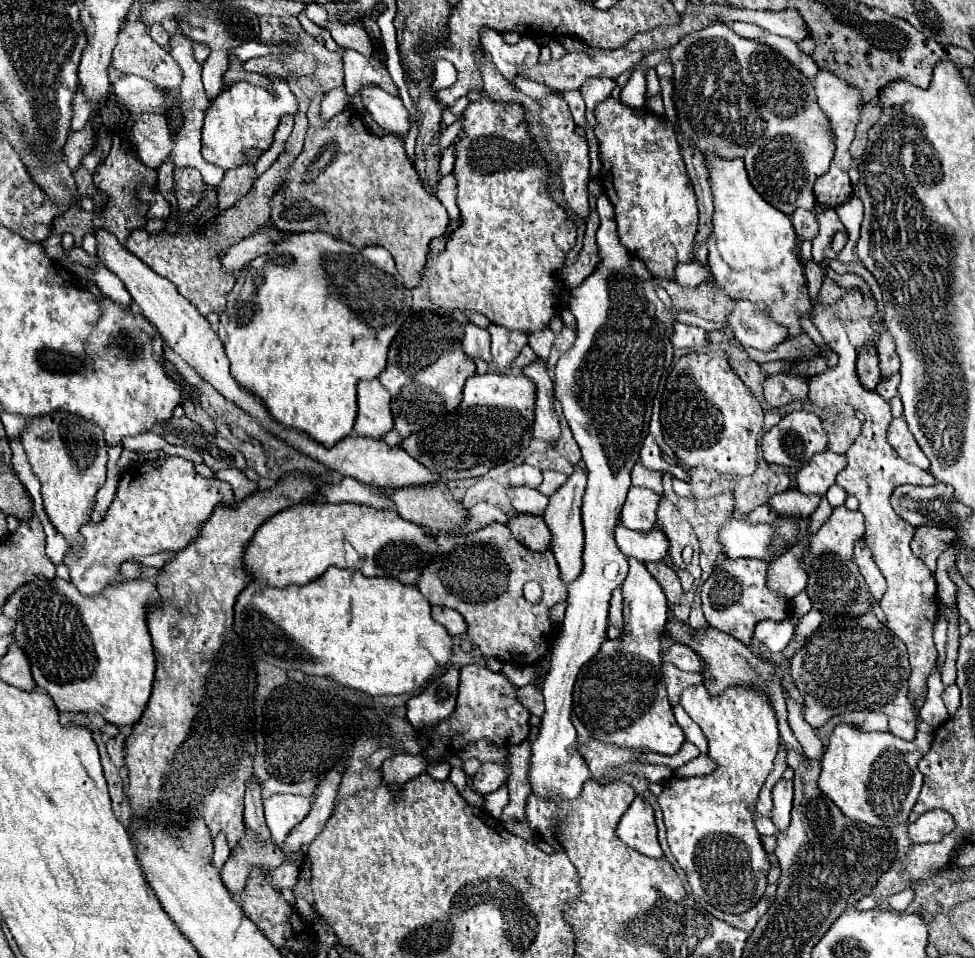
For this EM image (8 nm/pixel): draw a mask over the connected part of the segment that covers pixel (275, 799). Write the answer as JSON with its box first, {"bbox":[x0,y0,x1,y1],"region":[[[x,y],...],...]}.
{"bbox":[263,795,311,862],"region":[[[271,795],[263,801],[265,807],[265,821],[271,833],[271,841],[283,851],[288,860],[293,862],[303,858],[302,850],[288,853],[285,851],[285,839],[291,829],[303,821],[303,817],[311,809],[311,799],[301,795]]]}

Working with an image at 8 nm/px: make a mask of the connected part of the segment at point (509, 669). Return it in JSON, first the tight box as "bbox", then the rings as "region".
{"bbox":[501,663,541,687],"region":[[[507,663],[507,665],[503,665],[501,673],[505,673],[505,677],[507,677],[513,685],[529,685],[529,683],[533,683],[533,685],[541,687],[541,677],[537,677],[537,673],[535,673],[535,669],[533,669],[531,665],[515,667],[515,665]]]}

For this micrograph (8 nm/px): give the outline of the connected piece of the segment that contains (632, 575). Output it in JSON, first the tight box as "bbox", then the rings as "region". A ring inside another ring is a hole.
{"bbox":[573,557,685,755],"region":[[[629,557],[629,573],[621,585],[625,631],[619,639],[605,639],[597,655],[585,667],[581,667],[573,691],[573,709],[585,729],[603,743],[621,747],[633,747],[639,751],[655,751],[673,755],[681,749],[685,735],[673,717],[673,709],[667,701],[667,691],[661,679],[661,637],[667,623],[667,597],[655,577],[647,571],[645,563]]]}

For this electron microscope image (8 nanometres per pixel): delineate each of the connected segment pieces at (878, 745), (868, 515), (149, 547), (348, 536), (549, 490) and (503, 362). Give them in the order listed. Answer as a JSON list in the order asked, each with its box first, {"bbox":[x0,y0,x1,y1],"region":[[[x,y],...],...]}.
[{"bbox":[819,723,933,827],"region":[[[919,723],[919,731],[915,741],[903,741],[891,733],[867,733],[853,725],[837,725],[829,737],[829,745],[821,759],[821,775],[819,775],[819,789],[853,821],[863,823],[879,823],[887,827],[895,827],[907,821],[913,805],[917,803],[923,775],[917,769],[917,761],[929,751],[933,741],[933,727],[927,723]]]},{"bbox":[809,305,939,699],"region":[[[817,305],[813,325],[819,329],[825,343],[839,355],[839,361],[835,367],[829,367],[825,373],[811,377],[811,381],[809,381],[811,403],[813,405],[849,403],[865,415],[865,423],[861,427],[859,437],[853,441],[853,445],[845,453],[847,467],[837,475],[837,485],[841,485],[847,491],[847,495],[857,497],[859,511],[865,517],[865,541],[871,549],[873,561],[877,563],[883,577],[887,579],[887,591],[879,605],[887,617],[887,627],[907,645],[909,663],[911,663],[911,677],[909,677],[911,691],[909,693],[911,693],[911,699],[915,699],[925,689],[927,677],[931,675],[935,659],[937,659],[937,649],[933,643],[933,627],[935,627],[935,619],[939,613],[939,607],[935,603],[937,587],[935,587],[935,581],[933,581],[929,569],[925,567],[925,563],[921,563],[921,559],[917,559],[909,547],[911,539],[915,537],[915,527],[911,523],[907,523],[905,519],[901,519],[891,509],[889,497],[895,491],[895,487],[899,487],[899,485],[911,483],[914,486],[927,487],[934,485],[935,479],[931,473],[917,469],[915,465],[903,461],[895,453],[895,449],[889,445],[887,429],[889,429],[889,423],[893,421],[889,403],[877,391],[869,391],[869,389],[861,387],[861,381],[855,371],[857,351],[849,343],[849,337],[845,333],[845,327],[841,325],[841,321],[833,313],[829,313],[827,309]]]},{"bbox":[63,455,233,595],"region":[[[171,455],[161,465],[145,461],[135,463],[121,475],[115,499],[103,521],[81,527],[85,547],[79,555],[67,553],[63,563],[69,567],[71,583],[81,595],[99,595],[107,585],[123,583],[119,565],[139,555],[161,551],[183,551],[195,539],[201,525],[211,517],[215,507],[231,505],[233,491],[219,479],[203,479],[191,461]]]},{"bbox":[243,503,437,587],"region":[[[323,503],[323,505],[295,505],[275,513],[267,519],[251,537],[251,543],[243,555],[243,567],[253,577],[253,581],[269,587],[287,587],[287,585],[305,585],[321,577],[327,567],[337,565],[343,569],[357,569],[365,577],[389,575],[403,583],[415,585],[417,575],[427,567],[437,555],[435,539],[429,533],[423,533],[423,527],[409,523],[397,515],[397,511],[381,511],[355,503]]]},{"bbox":[539,471,567,497],"region":[[[543,471],[543,483],[539,485],[539,491],[549,497],[549,495],[553,495],[553,491],[557,491],[565,481],[567,481],[567,477],[565,477],[563,473]]]},{"bbox":[489,325,529,373],"region":[[[489,325],[491,333],[491,353],[493,353],[493,371],[511,373],[511,361],[527,345],[529,335],[523,331],[511,331],[507,327]]]}]

